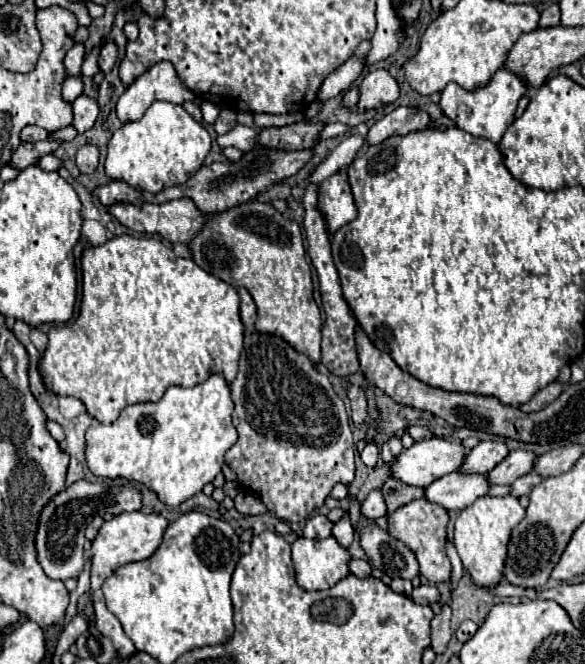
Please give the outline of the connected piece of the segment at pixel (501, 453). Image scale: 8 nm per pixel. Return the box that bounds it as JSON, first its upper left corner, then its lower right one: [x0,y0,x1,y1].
[461,442,509,472]

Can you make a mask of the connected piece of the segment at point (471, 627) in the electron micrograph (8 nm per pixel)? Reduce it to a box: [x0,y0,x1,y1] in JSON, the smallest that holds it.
[457,620,479,642]

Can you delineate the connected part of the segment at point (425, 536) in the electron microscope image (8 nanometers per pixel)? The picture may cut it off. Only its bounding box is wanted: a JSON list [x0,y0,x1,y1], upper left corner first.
[387,498,451,584]

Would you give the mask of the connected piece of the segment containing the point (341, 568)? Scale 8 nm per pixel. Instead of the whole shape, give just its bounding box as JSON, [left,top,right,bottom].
[291,536,351,590]

